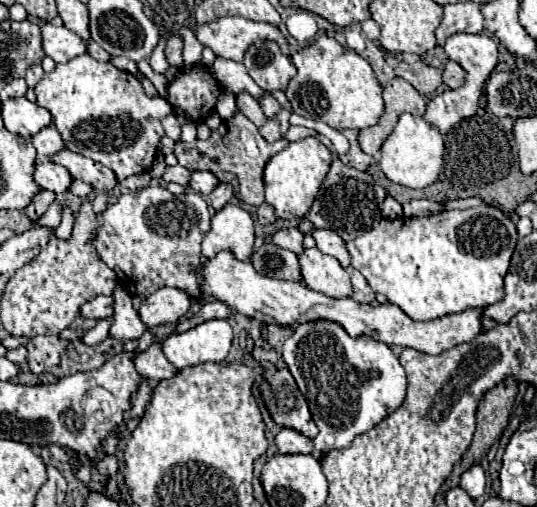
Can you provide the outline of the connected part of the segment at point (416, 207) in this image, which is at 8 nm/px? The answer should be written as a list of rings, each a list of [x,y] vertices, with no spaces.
[[[412,200],[412,202],[404,204],[404,216],[430,216],[430,214],[438,214],[442,210],[446,210],[442,204],[430,202],[430,200]]]

